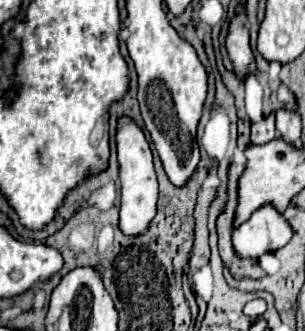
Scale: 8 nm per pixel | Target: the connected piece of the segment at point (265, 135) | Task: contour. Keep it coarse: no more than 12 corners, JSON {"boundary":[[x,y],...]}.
{"boundary":[[274,114],[252,124],[250,144],[266,144],[276,138]]}

